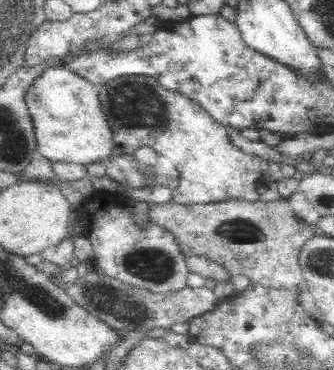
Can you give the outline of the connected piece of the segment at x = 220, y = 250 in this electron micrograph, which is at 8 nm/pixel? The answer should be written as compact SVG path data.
M171 199L167 204L154 204L151 223L170 231L180 245L190 247L193 255L202 255L218 263L229 279L244 276L266 289L290 289L302 286L298 253L302 243L313 235L309 224L295 215L289 202L227 201L222 203L181 206Z

